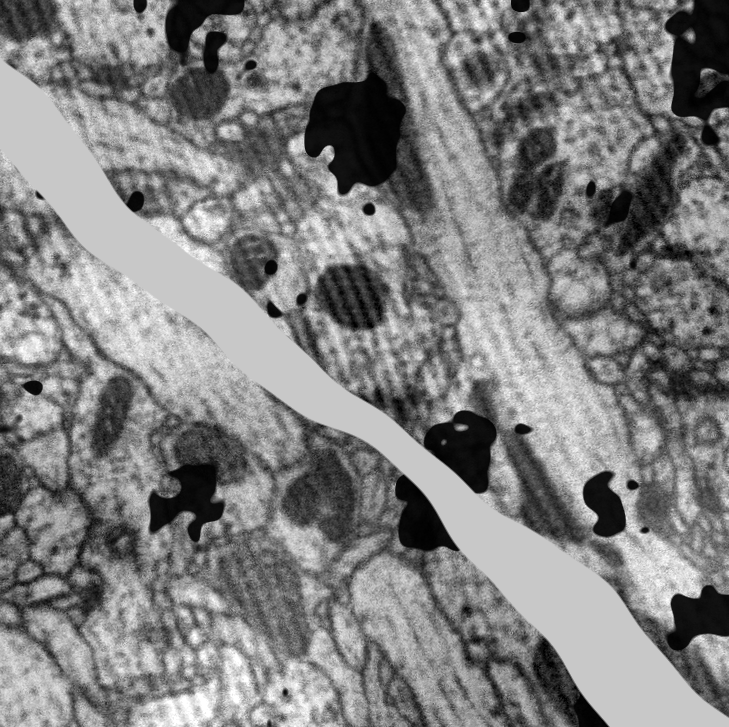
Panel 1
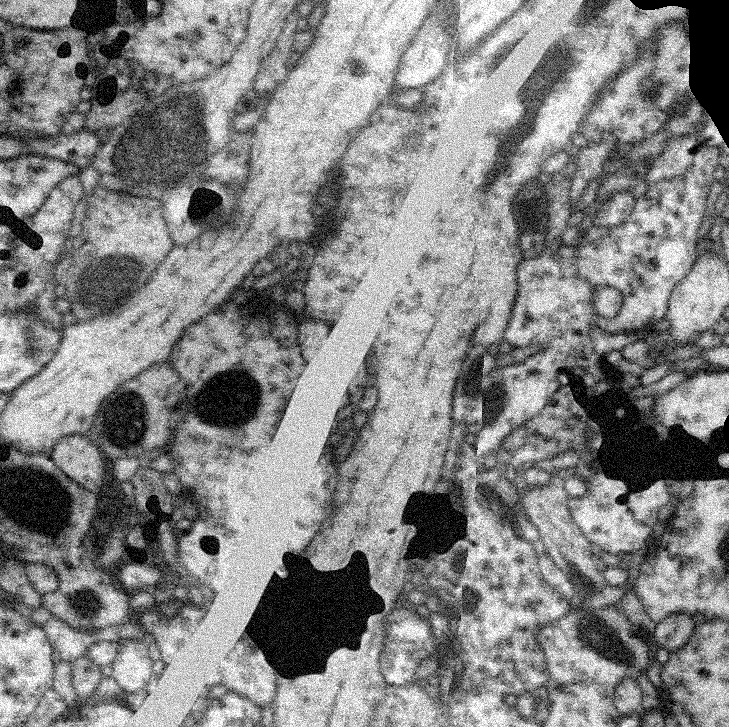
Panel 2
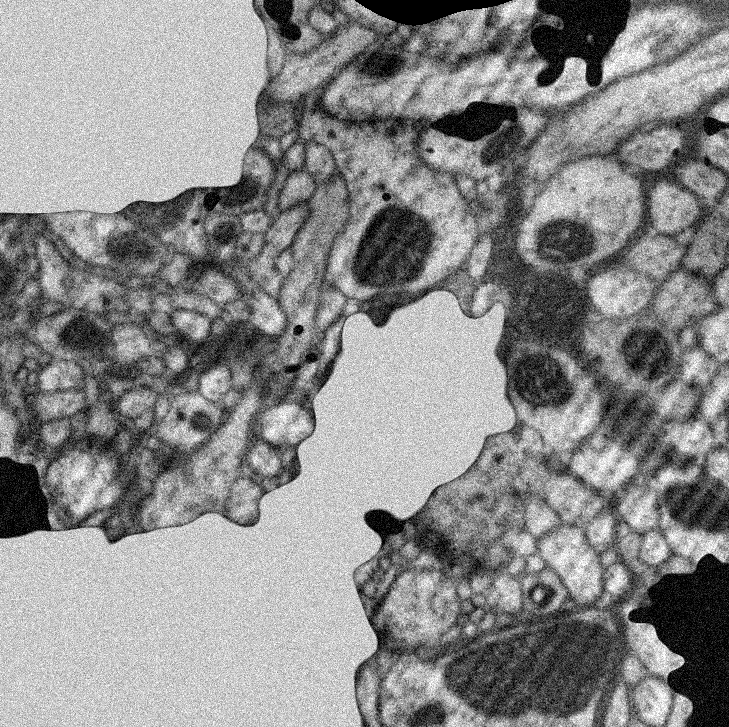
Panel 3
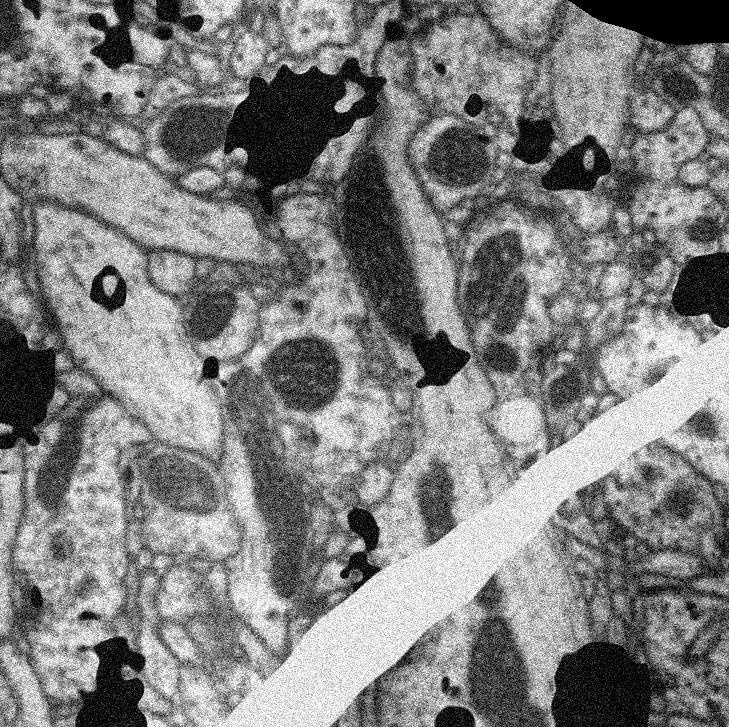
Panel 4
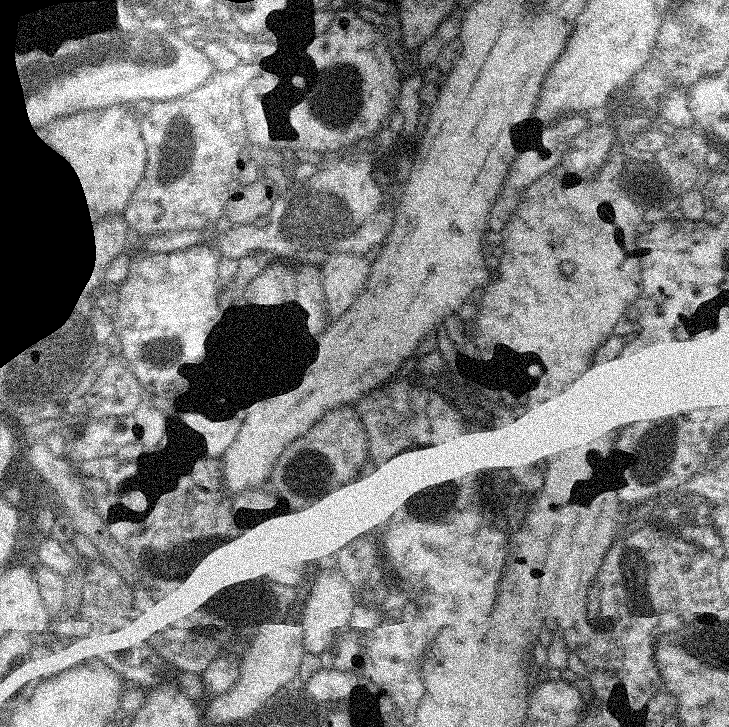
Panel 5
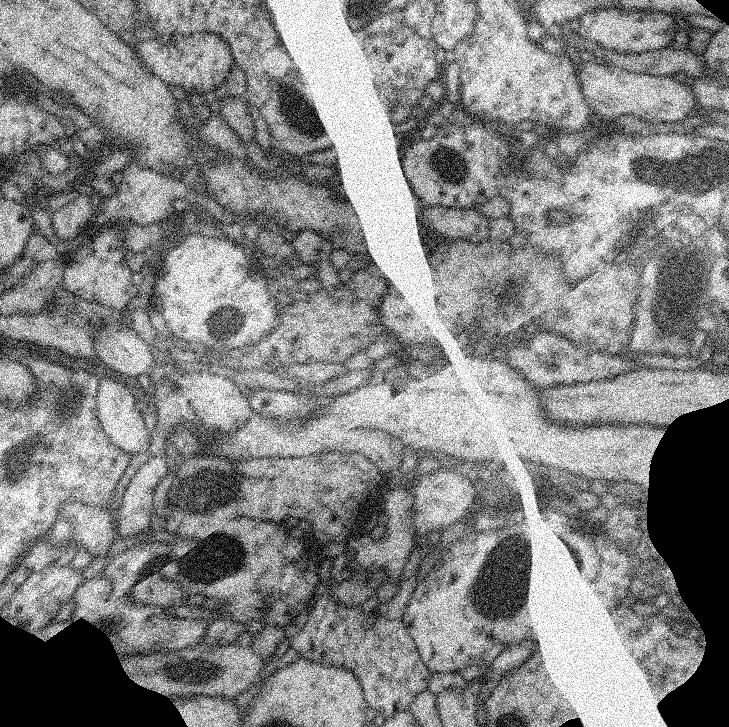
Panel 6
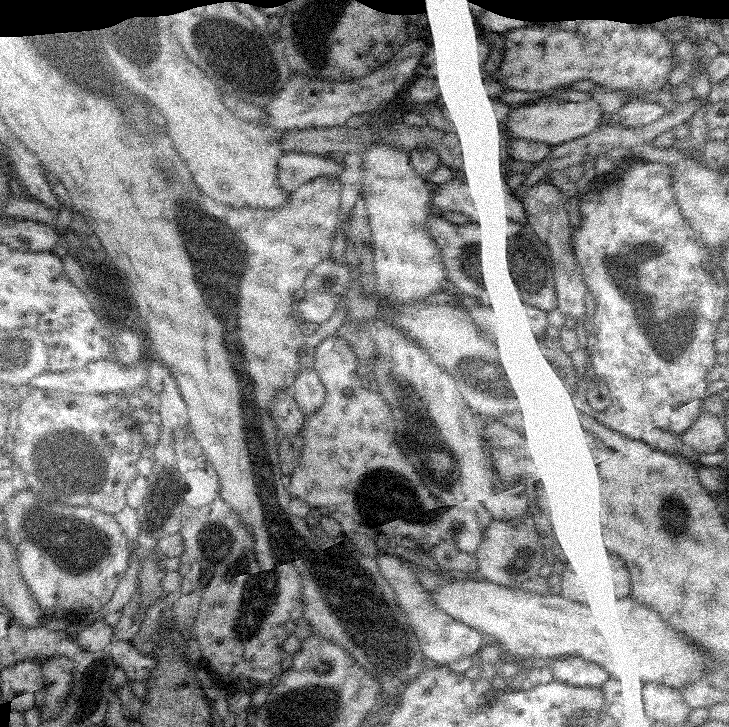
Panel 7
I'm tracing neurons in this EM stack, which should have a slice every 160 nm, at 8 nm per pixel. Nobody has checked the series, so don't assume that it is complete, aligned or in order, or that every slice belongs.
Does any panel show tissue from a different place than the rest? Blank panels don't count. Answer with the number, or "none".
3

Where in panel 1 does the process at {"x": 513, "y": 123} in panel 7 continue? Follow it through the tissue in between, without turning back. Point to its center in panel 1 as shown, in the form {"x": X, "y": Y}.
{"x": 156, "y": 719}

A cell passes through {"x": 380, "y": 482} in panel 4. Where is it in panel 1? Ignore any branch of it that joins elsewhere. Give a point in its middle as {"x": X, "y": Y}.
{"x": 431, "y": 381}

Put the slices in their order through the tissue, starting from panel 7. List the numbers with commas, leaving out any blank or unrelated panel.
7, 4, 1, 2, 5, 6

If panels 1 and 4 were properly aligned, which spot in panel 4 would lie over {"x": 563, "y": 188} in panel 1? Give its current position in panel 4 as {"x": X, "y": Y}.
{"x": 526, "y": 298}

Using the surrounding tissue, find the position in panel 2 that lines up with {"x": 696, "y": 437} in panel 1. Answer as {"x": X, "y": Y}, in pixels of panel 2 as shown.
{"x": 591, "y": 289}

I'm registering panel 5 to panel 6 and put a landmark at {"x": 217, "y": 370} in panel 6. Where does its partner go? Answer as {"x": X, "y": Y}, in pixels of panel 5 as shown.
{"x": 366, "y": 443}

